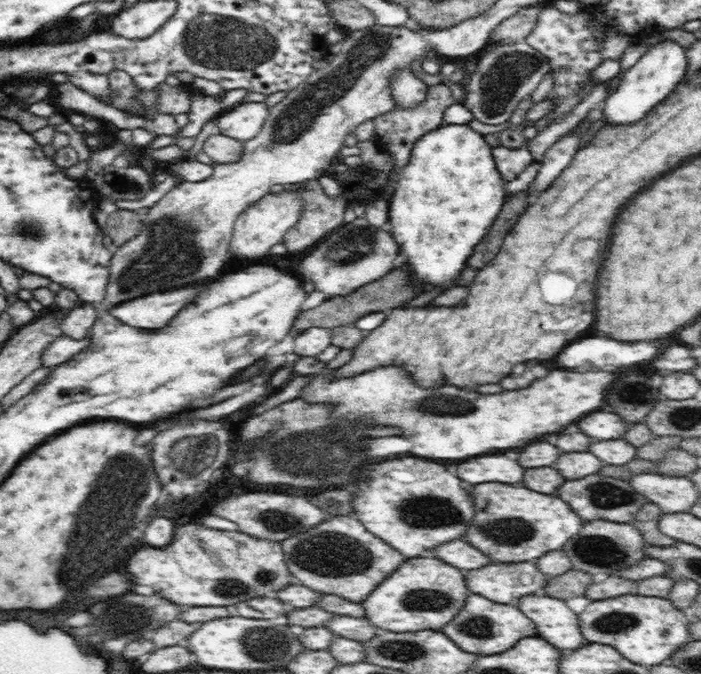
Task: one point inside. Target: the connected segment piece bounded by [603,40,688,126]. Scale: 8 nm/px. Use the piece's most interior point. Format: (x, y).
(659, 71)

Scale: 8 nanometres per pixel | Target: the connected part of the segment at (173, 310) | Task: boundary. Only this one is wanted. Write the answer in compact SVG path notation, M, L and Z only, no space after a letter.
M190 284L150 293L117 306L109 306L110 315L133 328L161 330L169 326L170 320L184 306L188 306L200 290L202 284Z

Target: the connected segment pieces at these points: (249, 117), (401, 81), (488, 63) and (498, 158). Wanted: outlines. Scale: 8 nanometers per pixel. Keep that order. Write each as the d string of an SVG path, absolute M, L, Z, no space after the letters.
M243 102L222 112L216 121L220 134L243 142L258 136L268 116L270 109L264 102Z
M410 68L398 69L390 79L390 100L400 109L414 109L429 96L428 84L416 76Z
M524 40L486 50L474 66L470 83L465 87L462 104L472 112L475 120L492 126L509 122L512 114L518 111L518 104L537 89L544 75L550 71L549 59Z
M524 144L521 148L507 148L503 145L494 147L494 162L505 183L508 183L522 174L532 164L532 154Z

